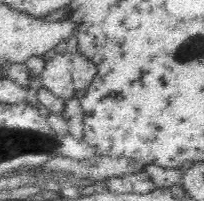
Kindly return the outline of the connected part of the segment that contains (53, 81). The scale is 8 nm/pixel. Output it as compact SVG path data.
M76 52L69 55L57 54L55 57L47 60L40 77L40 86L45 87L49 92L59 98L68 99L75 96L75 92L83 90L93 80L97 74L98 68L94 62L81 52Z

